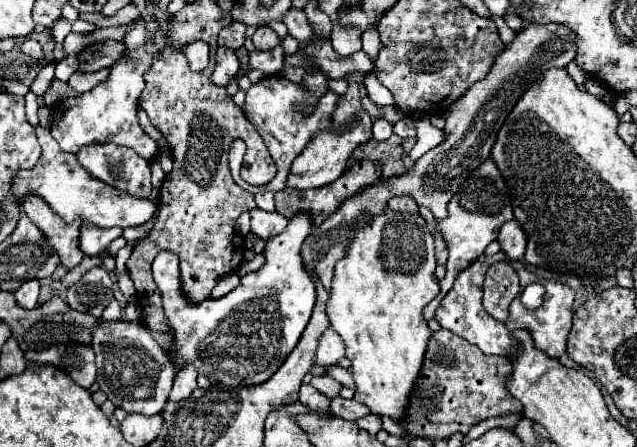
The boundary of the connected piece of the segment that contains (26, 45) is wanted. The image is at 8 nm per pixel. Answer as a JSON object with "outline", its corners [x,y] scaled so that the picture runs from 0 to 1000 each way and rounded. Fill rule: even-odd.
{"outline":[[[36,85],[36,89],[30,94],[30,112],[33,112],[36,121],[49,125],[49,130],[64,130],[64,125],[68,125],[64,98],[61,98],[58,89],[52,89],[52,85]]]}

